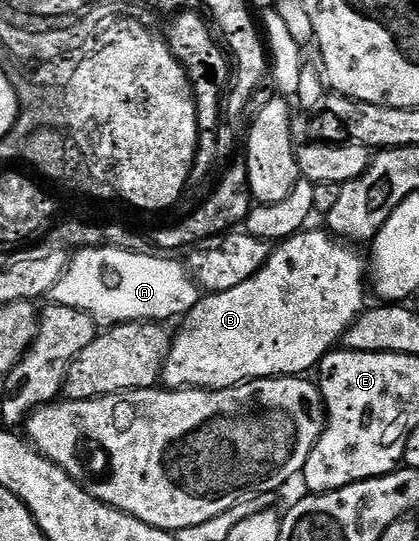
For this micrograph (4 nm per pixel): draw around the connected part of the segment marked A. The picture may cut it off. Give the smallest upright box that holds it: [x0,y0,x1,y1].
[52,247,199,326]

